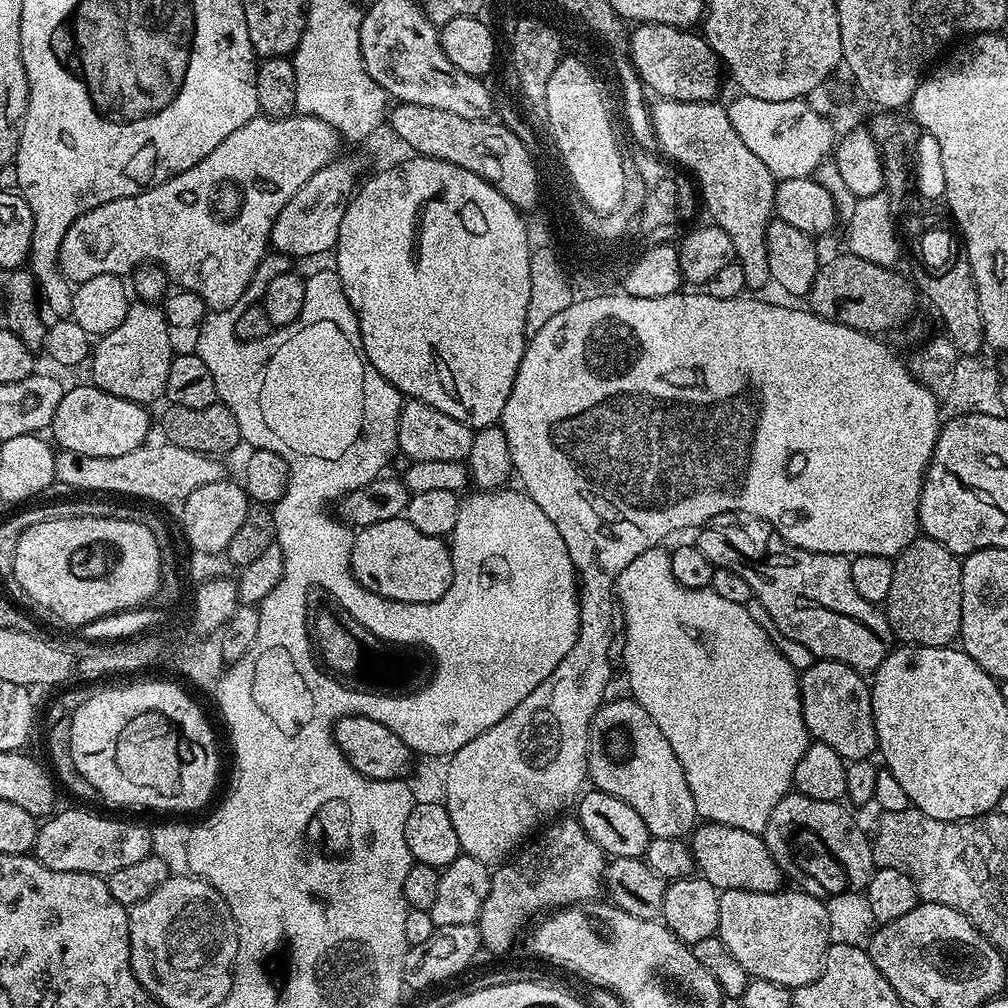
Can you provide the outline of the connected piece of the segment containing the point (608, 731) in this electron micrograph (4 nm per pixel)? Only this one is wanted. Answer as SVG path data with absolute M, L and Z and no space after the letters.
M609 699L594 714L588 737L587 779L593 789L614 794L631 806L646 822L649 837L687 837L696 827L698 817L694 794L686 786L686 774L654 718L650 718L639 699L627 699Z

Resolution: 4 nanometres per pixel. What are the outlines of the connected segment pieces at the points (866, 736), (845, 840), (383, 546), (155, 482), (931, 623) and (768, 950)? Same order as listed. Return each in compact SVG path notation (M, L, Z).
M813 659L810 667L799 673L802 714L808 727L808 735L817 744L830 746L845 762L867 760L877 751L876 727L872 713L872 689L869 681L850 666L833 660Z
M795 790L789 791L787 796L780 799L778 806L774 806L774 814L770 814L770 822L766 822L766 830L762 835L774 862L778 862L781 873L785 877L792 872L797 872L801 865L792 857L792 852L788 849L784 828L805 828L806 831L813 832L824 843L825 850L840 863L840 868L844 871L845 878L852 883L849 885L853 889L867 889L870 878L877 869L872 853L872 842L869 833L866 834L860 829L859 822L847 810L849 811L839 800L810 798Z
M403 518L387 520L386 522L374 522L374 526L366 526L355 533L352 542L352 573L354 574L357 584L362 585L366 591L373 592L374 595L380 596L381 600L397 600L398 602L410 603L434 603L442 598L442 596L450 590L451 586L453 549L451 547L447 548L444 544L447 543L445 543L441 537L422 534L422 530L417 530L415 526L410 526L410 522Z
M160 442L157 448L141 446L130 450L130 454L118 454L114 458L94 458L90 454L74 454L63 450L56 452L56 479L68 488L77 488L80 494L112 494L117 492L120 498L136 498L153 500L156 504L168 504L171 500L182 502L198 486L207 486L209 482L225 479L223 459L207 455L194 450L182 450L182 446L174 446L167 442Z
M923 534L917 535L916 539L910 542L910 546L906 546L906 550L894 557L894 579L890 585L890 594L884 599L882 611L888 618L893 637L901 645L947 648L959 637L962 622L961 563L961 557L955 556L953 552L946 550L946 546Z
M803 890L792 891L796 892L721 891L718 935L749 977L778 982L795 990L820 977L824 955L828 953L829 919L826 903L821 897L811 896Z

